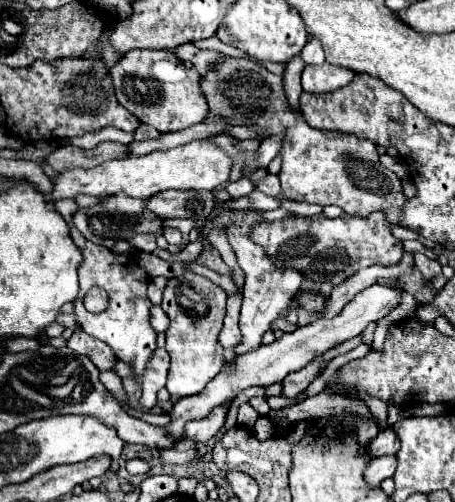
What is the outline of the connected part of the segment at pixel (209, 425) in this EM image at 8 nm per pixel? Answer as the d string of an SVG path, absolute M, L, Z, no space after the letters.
M225 402L225 406L217 406L217 410L211 410L207 418L187 422L185 432L187 432L189 440L193 440L195 444L201 444L203 440L213 438L213 436L221 430L221 426L225 424L225 418L227 418L227 410L229 410L229 406L231 406L231 402Z

